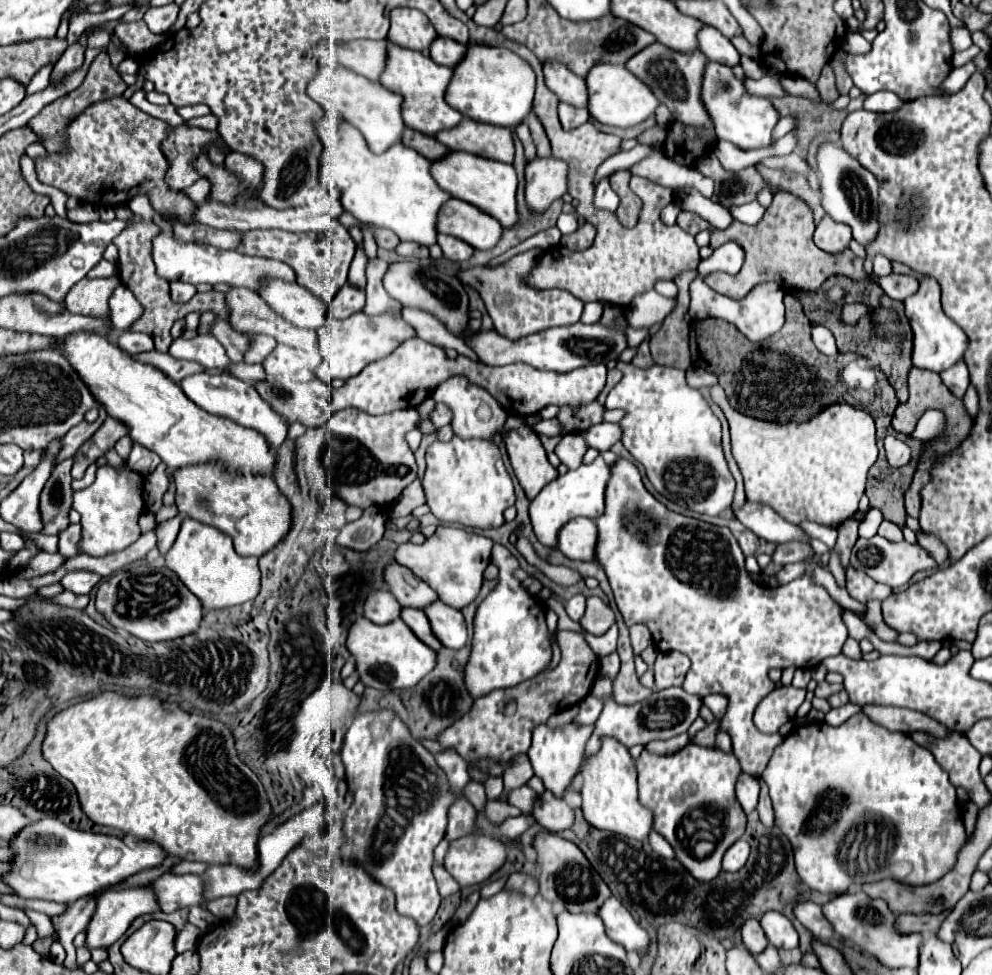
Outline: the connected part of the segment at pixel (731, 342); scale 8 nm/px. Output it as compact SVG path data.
M791 295L785 299L787 319L781 331L765 343L751 343L723 319L691 321L691 359L695 365L717 375L729 403L743 415L763 421L801 423L831 403L851 403L855 397L841 381L841 357L819 353L811 341L811 321Z

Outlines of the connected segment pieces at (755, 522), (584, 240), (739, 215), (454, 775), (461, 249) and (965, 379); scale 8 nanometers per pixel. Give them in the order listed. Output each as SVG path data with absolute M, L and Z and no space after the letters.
M745 501L743 507L733 513L749 531L753 531L761 539L767 539L773 543L785 543L791 539L799 539L799 541L811 543L811 547L815 549L815 555L823 555L827 551L825 543L821 543L819 539L807 539L805 533L797 525L785 521L771 507L767 507L763 503Z
M583 223L575 233L571 235L563 235L561 237L561 245L567 249L587 249L593 239L595 239L595 227L591 223Z
M757 201L739 207L729 207L729 211L731 211L731 215L733 215L734 219L742 223L747 223L747 225L755 225L757 219L761 219L763 213L765 213L765 209L763 209Z
M445 749L445 751L437 753L435 759L437 759L439 767L447 773L449 783L455 791L461 791L471 781L467 775L467 763L453 749Z
M437 235L437 243L443 251L443 255L451 261L465 261L473 255L473 247L469 247L465 241L451 237L451 235Z
M965 361L955 363L953 367L941 371L939 375L941 375L943 383L947 385L947 389L949 389L953 395L957 395L957 397L963 397L963 395L965 395L967 387L969 387L969 371L967 371Z

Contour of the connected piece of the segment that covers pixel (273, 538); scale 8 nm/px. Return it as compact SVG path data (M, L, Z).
M181 467L181 471L173 471L173 483L177 487L175 503L179 515L191 517L227 533L233 539L235 551L239 555L265 555L265 551L273 549L291 527L289 501L279 493L275 481L269 475L229 475L229 471L221 471L221 467Z

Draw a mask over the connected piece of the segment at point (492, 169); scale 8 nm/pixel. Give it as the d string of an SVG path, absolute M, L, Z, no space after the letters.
M453 151L449 159L441 159L441 163L433 163L429 171L433 171L433 179L443 191L447 191L457 199L473 203L481 211L495 217L503 227L511 227L517 221L517 211L515 211L517 175L513 165L493 159L481 159L479 155L469 155L465 151Z

